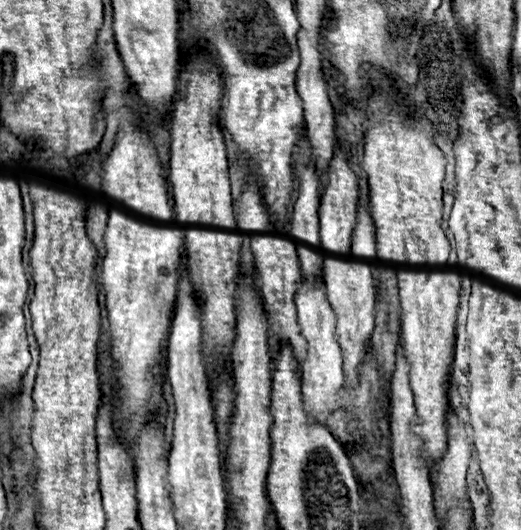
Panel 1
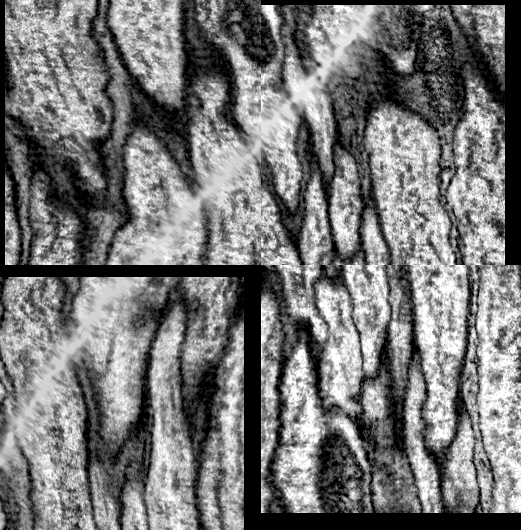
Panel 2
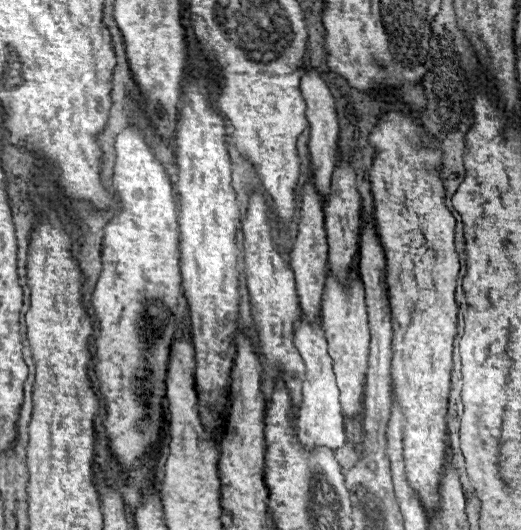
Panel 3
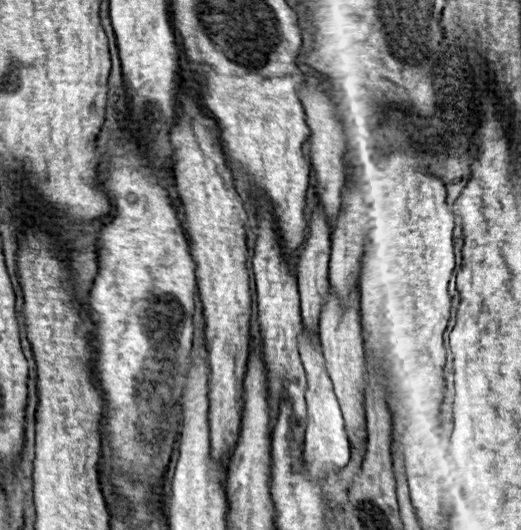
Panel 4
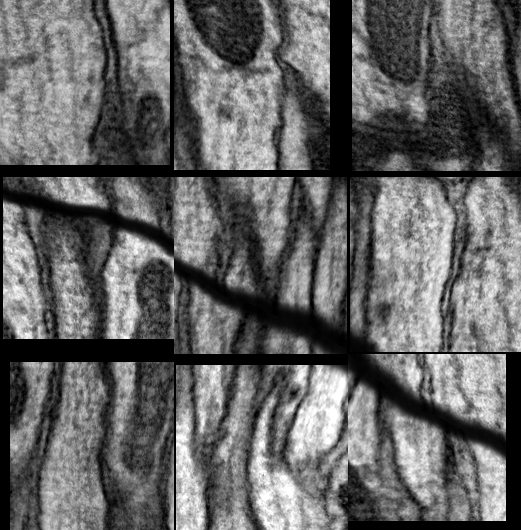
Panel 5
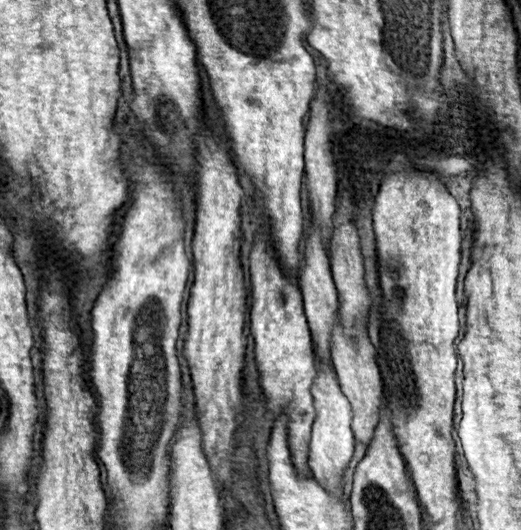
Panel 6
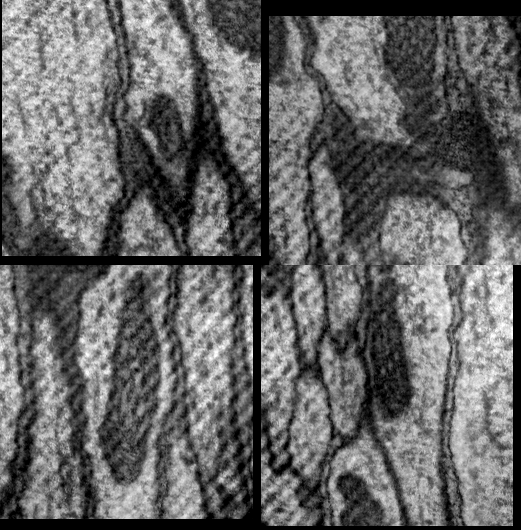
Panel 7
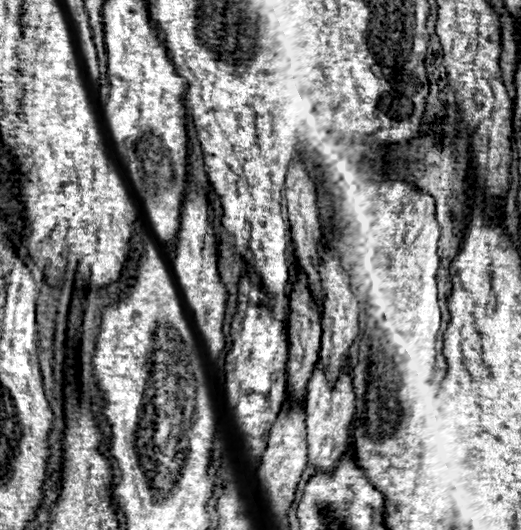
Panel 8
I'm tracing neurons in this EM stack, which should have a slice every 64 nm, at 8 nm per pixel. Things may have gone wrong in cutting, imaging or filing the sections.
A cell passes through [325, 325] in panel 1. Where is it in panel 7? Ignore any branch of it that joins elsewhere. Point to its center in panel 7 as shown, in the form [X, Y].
[311, 432]

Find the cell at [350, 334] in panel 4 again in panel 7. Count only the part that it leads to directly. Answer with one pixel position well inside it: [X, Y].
[342, 372]

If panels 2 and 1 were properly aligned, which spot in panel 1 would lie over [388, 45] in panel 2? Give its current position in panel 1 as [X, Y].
[393, 63]

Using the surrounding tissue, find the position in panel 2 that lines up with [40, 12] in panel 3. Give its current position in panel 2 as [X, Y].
[26, 16]

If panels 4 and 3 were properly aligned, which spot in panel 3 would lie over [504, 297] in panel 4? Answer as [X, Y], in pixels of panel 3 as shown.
[512, 302]

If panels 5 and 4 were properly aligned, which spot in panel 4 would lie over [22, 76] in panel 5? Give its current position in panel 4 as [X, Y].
[35, 76]

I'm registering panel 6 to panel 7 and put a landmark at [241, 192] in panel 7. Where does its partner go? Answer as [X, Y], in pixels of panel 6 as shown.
[248, 194]

